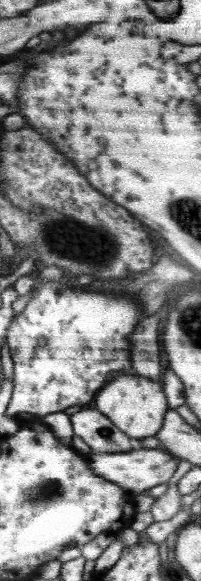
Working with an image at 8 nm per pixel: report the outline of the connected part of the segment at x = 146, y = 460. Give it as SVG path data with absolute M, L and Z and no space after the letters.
M133 448L131 452L123 452L123 454L89 454L81 453L81 456L89 462L89 467L95 470L97 475L120 485L126 491L138 495L144 491L159 486L159 484L167 483L167 480L175 474L179 458L173 458L173 454L167 454L164 449L156 448Z

